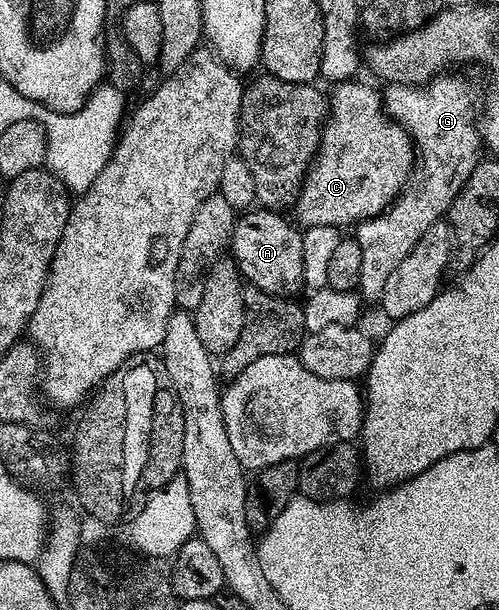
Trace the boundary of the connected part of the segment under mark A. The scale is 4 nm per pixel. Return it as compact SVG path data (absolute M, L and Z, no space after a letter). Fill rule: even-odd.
M252 208L241 213L236 223L232 225L230 258L240 269L240 277L247 285L256 286L267 294L296 296L304 286L302 268L304 236L291 221L288 223L284 216L283 213L267 208Z

